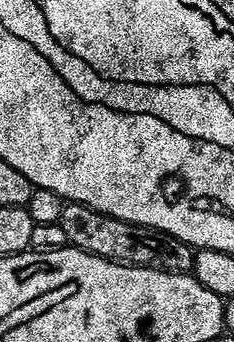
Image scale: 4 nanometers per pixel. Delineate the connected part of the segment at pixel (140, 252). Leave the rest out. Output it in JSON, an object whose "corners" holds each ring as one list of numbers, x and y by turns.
{"corners":[[67,203,58,224,65,229,70,246,90,255,110,259,113,263,125,263,129,267,152,267,158,271,176,271,179,275,194,272,195,251,188,243,169,233,102,215,80,203]]}

